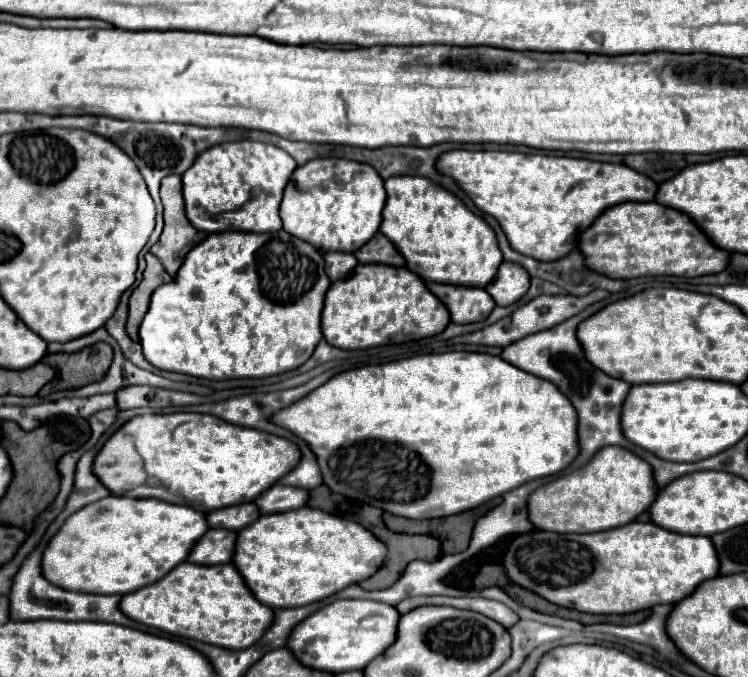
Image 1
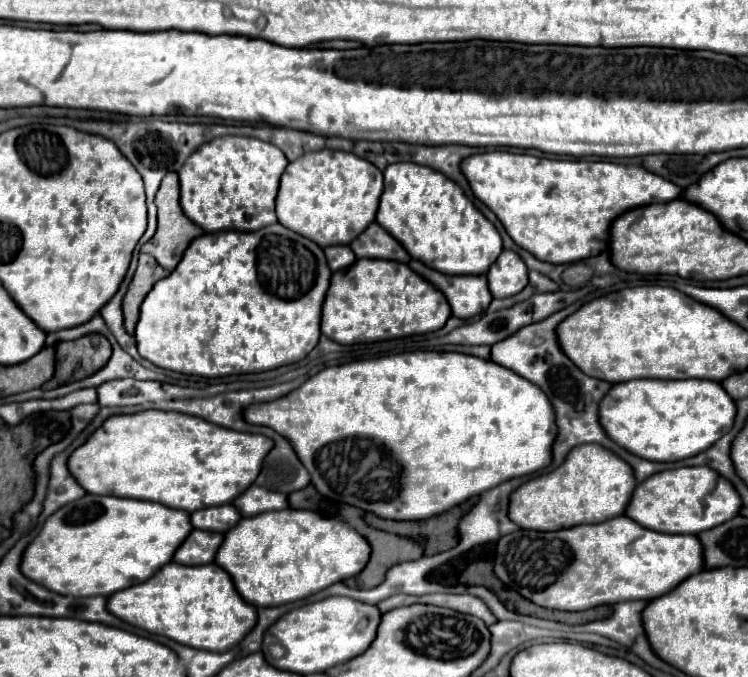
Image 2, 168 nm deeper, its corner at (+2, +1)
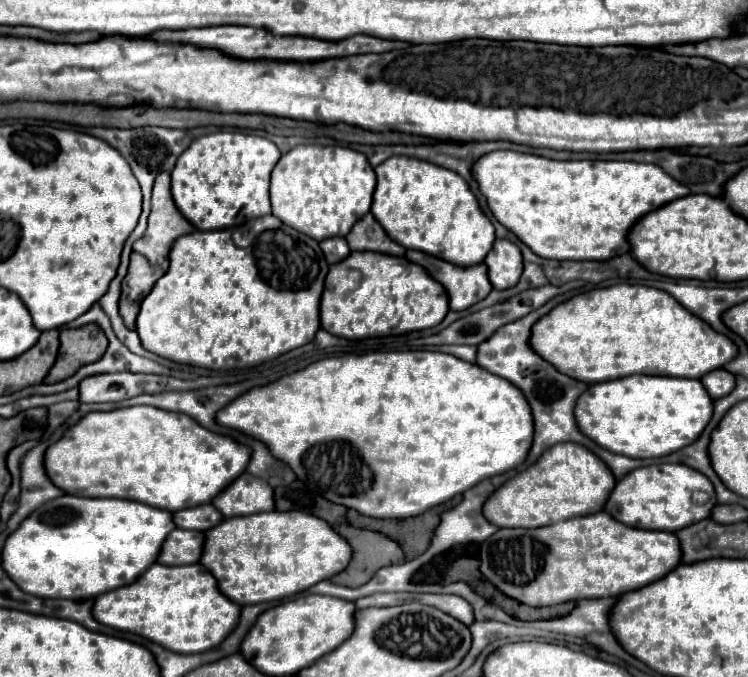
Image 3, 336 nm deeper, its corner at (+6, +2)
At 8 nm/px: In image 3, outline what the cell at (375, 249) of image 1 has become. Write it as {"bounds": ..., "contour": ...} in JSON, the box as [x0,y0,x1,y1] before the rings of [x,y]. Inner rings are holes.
{"bounds":[346,213,406,257],"contour":[[[372,213],[364,215],[348,233],[346,237],[352,251],[376,251],[386,253],[394,257],[404,257],[406,249],[400,247],[396,241],[388,239],[386,231],[380,227],[380,223],[374,219]]]}

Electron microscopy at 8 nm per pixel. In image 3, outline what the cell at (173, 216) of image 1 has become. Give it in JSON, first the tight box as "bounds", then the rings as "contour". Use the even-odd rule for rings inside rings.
{"bounds":[134,173,194,271],"contour":[[[160,173],[156,177],[154,189],[152,189],[152,213],[150,213],[150,219],[148,219],[148,229],[146,229],[144,237],[134,243],[134,251],[144,255],[154,267],[160,267],[162,271],[166,271],[168,263],[170,263],[168,255],[170,255],[172,243],[178,237],[192,233],[192,231],[194,231],[192,223],[188,223],[188,219],[184,219],[184,215],[180,215],[178,207],[174,205],[174,199],[172,199],[172,193],[170,193],[170,173]]]}

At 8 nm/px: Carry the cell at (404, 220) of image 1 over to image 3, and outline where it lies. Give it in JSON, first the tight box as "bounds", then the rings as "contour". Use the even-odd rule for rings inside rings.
{"bounds":[372,157,494,267],"contour":[[[390,157],[376,169],[376,191],[372,201],[372,215],[406,249],[424,251],[458,267],[472,267],[484,261],[492,249],[494,225],[480,211],[474,193],[466,181],[444,167],[412,157]]]}

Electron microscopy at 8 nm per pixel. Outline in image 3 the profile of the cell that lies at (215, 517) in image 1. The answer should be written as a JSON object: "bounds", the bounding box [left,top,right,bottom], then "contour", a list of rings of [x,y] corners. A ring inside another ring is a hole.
{"bounds":[174,505,222,531],"contour":[[[198,505],[192,509],[182,509],[174,513],[174,523],[180,529],[194,529],[194,531],[208,531],[222,523],[222,513],[212,505]]]}

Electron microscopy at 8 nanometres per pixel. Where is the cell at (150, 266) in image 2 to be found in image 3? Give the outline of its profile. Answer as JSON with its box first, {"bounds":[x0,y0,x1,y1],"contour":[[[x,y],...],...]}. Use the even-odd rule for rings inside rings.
{"bounds":[120,253,164,329],"contour":[[[132,253],[128,275],[124,277],[122,297],[120,297],[120,315],[128,329],[134,329],[142,299],[150,293],[150,289],[162,275],[164,271],[152,267],[144,255]]]}

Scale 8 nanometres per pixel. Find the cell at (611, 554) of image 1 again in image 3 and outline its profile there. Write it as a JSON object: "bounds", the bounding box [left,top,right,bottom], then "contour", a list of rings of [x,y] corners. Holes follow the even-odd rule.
{"bounds":[480,511,680,607],"contour":[[[606,511],[586,517],[574,517],[538,529],[500,529],[496,535],[492,535],[488,541],[480,545],[482,575],[490,583],[494,583],[500,591],[504,591],[504,595],[530,607],[548,607],[578,599],[620,597],[628,591],[642,589],[666,577],[678,565],[680,565],[680,543],[676,543],[674,533],[634,529],[612,519]]]}

